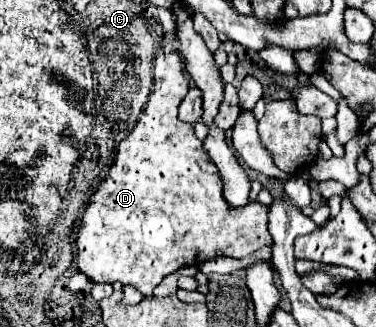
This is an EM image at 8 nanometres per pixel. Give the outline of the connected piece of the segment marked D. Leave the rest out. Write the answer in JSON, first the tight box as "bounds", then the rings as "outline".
{"bounds":[76,52,272,294],"outline":[[[162,52],[158,54],[156,62],[154,62],[154,90],[148,98],[148,104],[138,120],[138,124],[134,126],[132,134],[128,134],[120,144],[118,144],[118,150],[116,150],[116,160],[108,172],[108,176],[104,178],[104,184],[100,184],[100,188],[96,190],[96,194],[92,196],[92,204],[86,208],[84,212],[84,220],[82,220],[82,228],[78,232],[78,240],[76,240],[76,246],[78,246],[78,252],[76,252],[76,264],[78,264],[78,270],[84,272],[92,282],[122,282],[122,284],[130,284],[134,286],[136,290],[140,290],[142,294],[152,294],[152,290],[156,288],[156,284],[160,284],[160,280],[184,266],[200,266],[204,264],[206,260],[214,258],[214,256],[232,256],[232,258],[244,258],[248,254],[252,254],[254,250],[260,250],[260,248],[272,248],[272,240],[270,240],[270,232],[268,232],[268,206],[262,206],[260,202],[250,202],[242,208],[234,208],[232,204],[226,202],[226,198],[222,196],[222,178],[220,178],[220,172],[216,168],[216,164],[212,162],[210,154],[204,150],[204,142],[200,138],[196,138],[194,134],[194,124],[188,124],[188,122],[182,122],[178,118],[178,104],[182,102],[182,98],[186,96],[188,92],[188,80],[184,76],[184,66],[182,66],[182,60],[180,56],[174,52],[174,54],[168,54],[164,56]]]}

